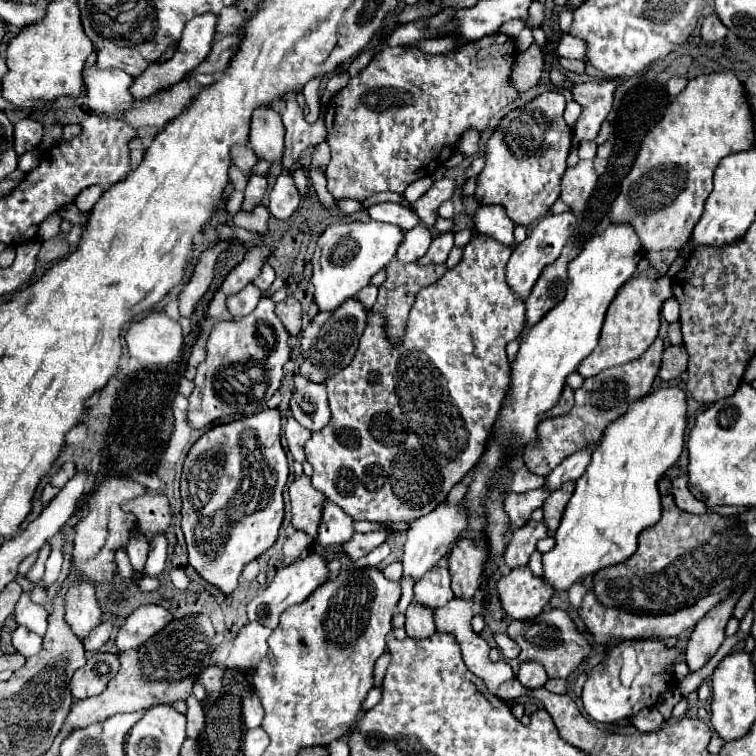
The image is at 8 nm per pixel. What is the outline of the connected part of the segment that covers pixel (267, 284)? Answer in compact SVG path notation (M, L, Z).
M263 264L263 270L261 270L259 278L257 278L257 280L253 280L253 284L255 284L261 292L265 292L265 290L269 290L269 288L271 288L273 280L275 280L275 270L273 270L269 264Z

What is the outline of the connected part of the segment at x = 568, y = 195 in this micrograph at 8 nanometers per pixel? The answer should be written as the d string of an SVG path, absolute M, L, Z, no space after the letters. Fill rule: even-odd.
M579 160L577 166L567 168L565 178L561 180L561 200L571 208L577 218L583 218L587 200L591 198L597 184L597 170L593 168L593 160Z

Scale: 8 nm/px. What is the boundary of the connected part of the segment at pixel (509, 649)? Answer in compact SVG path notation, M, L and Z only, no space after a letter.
M497 634L495 642L497 642L497 646L499 646L499 650L501 650L501 654L503 654L505 660L515 660L517 658L519 646L507 634Z

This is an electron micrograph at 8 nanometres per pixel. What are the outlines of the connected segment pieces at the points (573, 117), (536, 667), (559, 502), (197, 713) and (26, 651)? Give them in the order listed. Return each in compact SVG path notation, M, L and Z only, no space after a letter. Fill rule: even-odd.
M569 100L569 102L567 102L567 108L565 108L565 122L567 122L569 126L575 126L577 118L581 116L581 112L583 112L583 108L581 108L577 102Z
M525 662L519 666L517 680L527 688L541 688L547 682L547 672L537 662Z
M565 482L561 488L557 488L543 504L543 512L545 512L545 524L549 526L551 534L557 530L559 522L561 522L561 516L563 516L563 510L573 494L573 488L575 488L575 482Z
M191 694L187 698L187 736L197 738L205 728L205 712L199 700Z
M17 626L15 632L13 632L13 646L19 654L23 654L25 658L29 656L35 656L41 652L41 646L43 644L43 638L31 630L27 630L25 626Z

